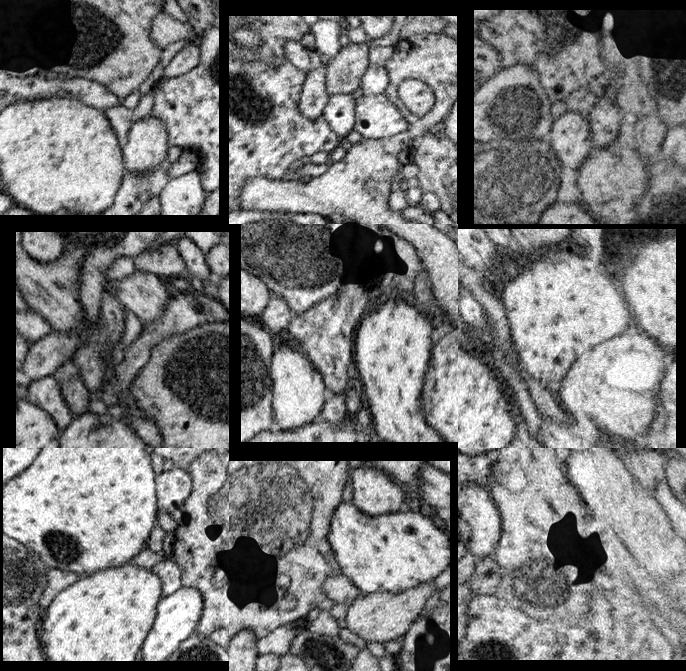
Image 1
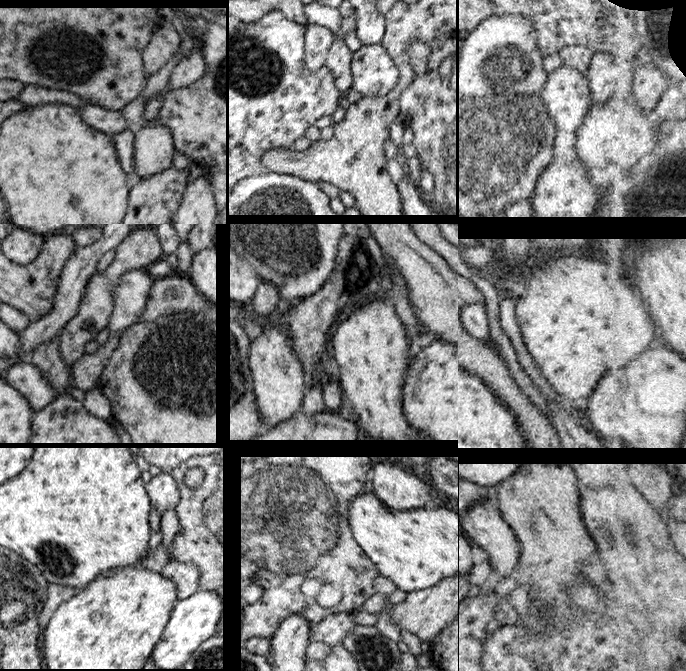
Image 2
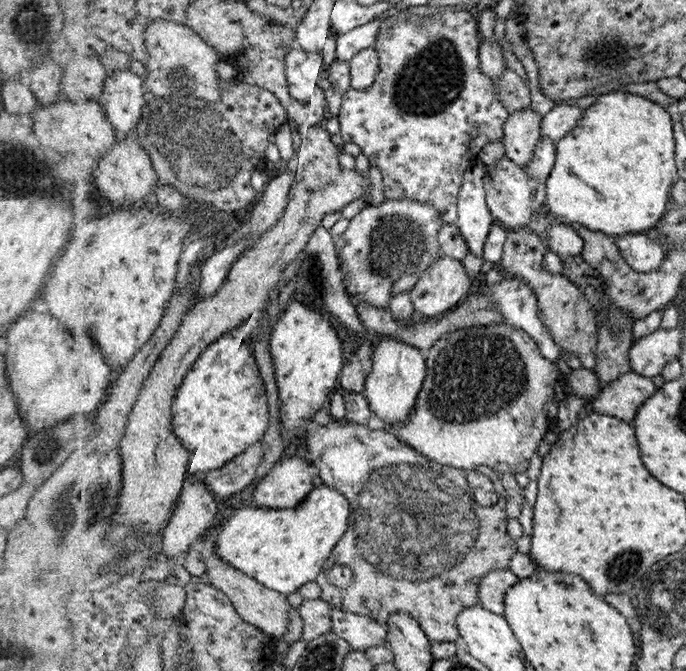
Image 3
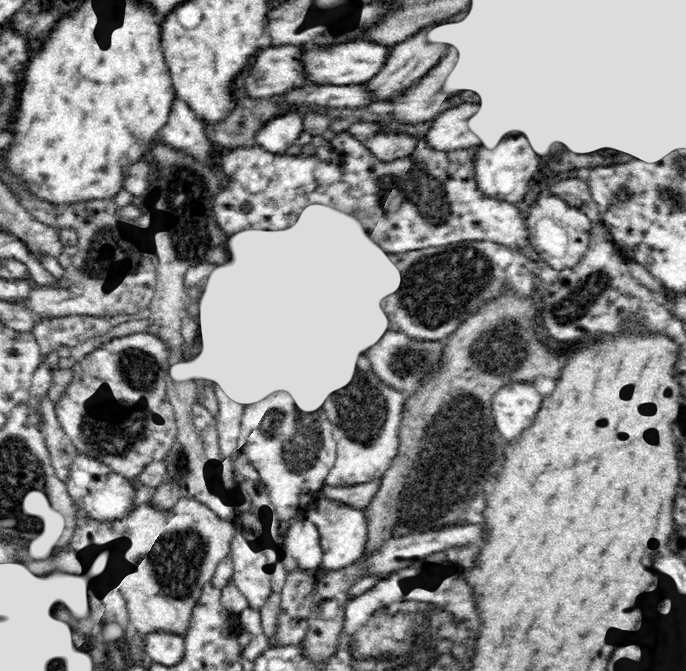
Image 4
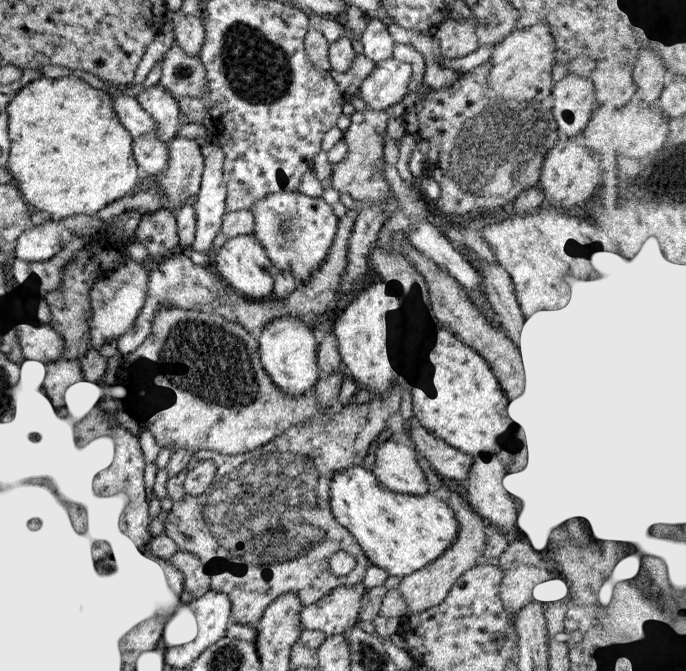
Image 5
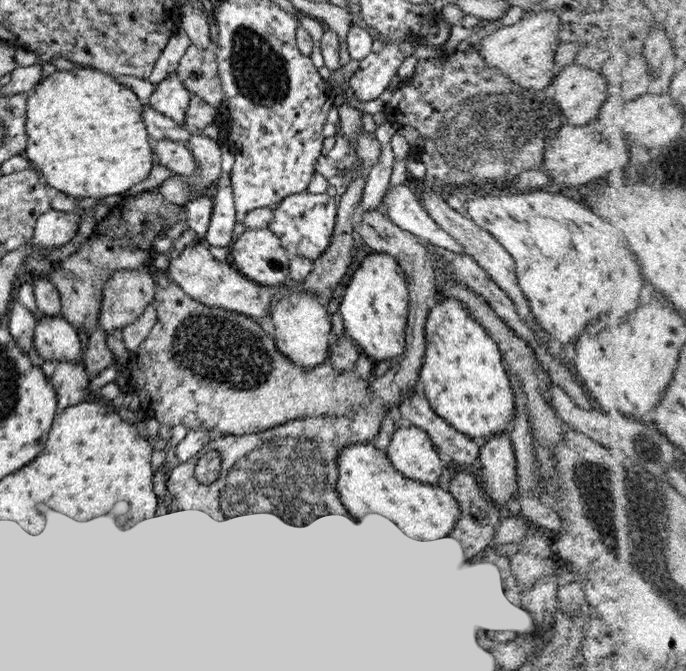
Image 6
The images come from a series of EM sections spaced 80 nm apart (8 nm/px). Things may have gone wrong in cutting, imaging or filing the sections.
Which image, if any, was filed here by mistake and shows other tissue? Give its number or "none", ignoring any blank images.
4

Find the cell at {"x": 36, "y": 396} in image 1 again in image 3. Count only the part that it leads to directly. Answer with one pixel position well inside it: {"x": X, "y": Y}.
{"x": 622, "y": 398}

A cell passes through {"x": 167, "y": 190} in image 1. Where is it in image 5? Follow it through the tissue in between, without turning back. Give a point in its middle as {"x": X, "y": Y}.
{"x": 209, "y": 202}

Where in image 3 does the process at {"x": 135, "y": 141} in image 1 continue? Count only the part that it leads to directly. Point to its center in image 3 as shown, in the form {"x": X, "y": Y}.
{"x": 521, "y": 132}

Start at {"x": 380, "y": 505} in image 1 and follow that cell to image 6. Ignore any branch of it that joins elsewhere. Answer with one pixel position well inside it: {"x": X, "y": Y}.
{"x": 410, "y": 451}

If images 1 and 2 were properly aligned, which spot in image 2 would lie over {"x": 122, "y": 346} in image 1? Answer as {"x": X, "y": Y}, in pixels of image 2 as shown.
{"x": 94, "y": 339}

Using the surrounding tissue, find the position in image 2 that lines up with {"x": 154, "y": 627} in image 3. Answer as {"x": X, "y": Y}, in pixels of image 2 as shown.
{"x": 535, "y": 629}

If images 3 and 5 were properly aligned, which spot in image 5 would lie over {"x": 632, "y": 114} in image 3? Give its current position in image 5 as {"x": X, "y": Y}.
{"x": 49, "y": 102}

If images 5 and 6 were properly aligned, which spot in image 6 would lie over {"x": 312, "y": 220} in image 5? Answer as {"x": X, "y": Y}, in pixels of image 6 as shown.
{"x": 315, "y": 215}

